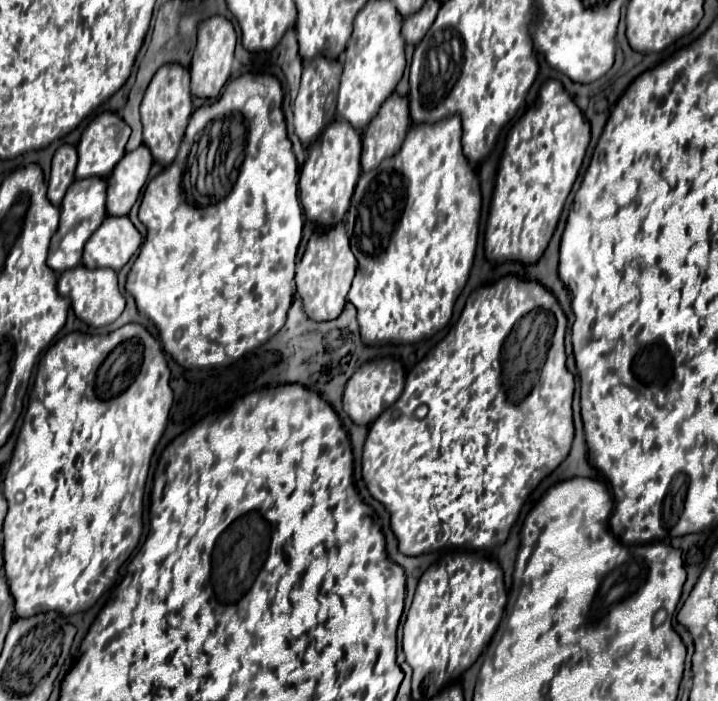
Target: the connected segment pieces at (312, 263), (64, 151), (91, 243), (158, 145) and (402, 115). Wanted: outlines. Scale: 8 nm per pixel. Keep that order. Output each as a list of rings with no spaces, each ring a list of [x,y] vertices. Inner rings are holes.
[[[337,225],[337,229],[331,229],[321,235],[315,233],[309,239],[305,255],[297,263],[297,275],[295,275],[297,293],[303,301],[303,311],[307,313],[309,319],[321,323],[337,319],[341,315],[347,303],[347,293],[355,269],[357,269],[357,259],[351,253],[349,235],[343,225]]]
[[[61,145],[53,155],[51,179],[49,179],[49,201],[59,207],[69,185],[75,181],[75,165],[77,165],[77,149],[73,145]]]
[[[107,217],[85,243],[83,265],[87,269],[109,267],[119,271],[141,245],[141,235],[129,217]]]
[[[175,63],[163,65],[151,79],[141,103],[143,145],[149,147],[153,161],[161,163],[163,167],[173,163],[191,113],[193,113],[193,103],[191,103],[191,91],[189,91],[189,71]]]
[[[393,93],[393,97],[381,105],[381,113],[377,113],[373,125],[369,125],[369,129],[363,133],[363,173],[375,169],[383,159],[395,155],[401,149],[409,125],[409,101],[407,97]]]

